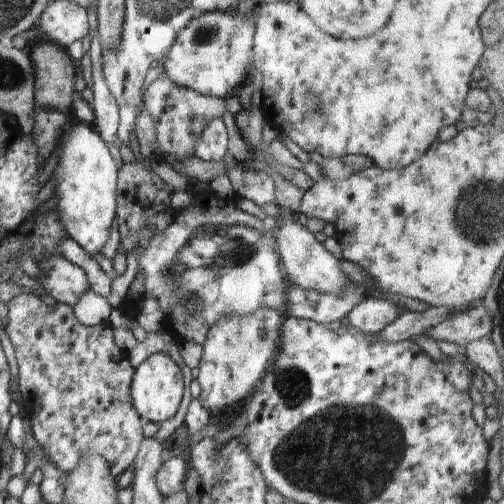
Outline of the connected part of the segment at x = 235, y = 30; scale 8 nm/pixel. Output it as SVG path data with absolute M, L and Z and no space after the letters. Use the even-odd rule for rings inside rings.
M257 9L246 17L228 11L214 11L192 19L178 33L168 54L161 58L166 76L174 84L201 95L227 99L237 94L251 71L256 14Z

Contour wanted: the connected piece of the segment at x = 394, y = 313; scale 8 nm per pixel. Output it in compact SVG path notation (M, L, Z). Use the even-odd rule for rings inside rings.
M366 296L347 314L349 324L363 333L378 334L399 316L400 307L386 299Z

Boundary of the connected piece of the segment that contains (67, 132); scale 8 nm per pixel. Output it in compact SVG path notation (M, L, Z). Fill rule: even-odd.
M85 122L66 126L58 146L60 155L53 171L56 173L56 187L52 196L58 198L54 210L65 234L93 258L94 254L101 253L116 216L119 168L102 137Z

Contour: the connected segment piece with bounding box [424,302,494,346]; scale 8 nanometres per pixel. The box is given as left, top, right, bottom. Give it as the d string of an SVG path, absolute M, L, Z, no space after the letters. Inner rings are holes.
M482 302L471 310L450 315L446 320L427 330L426 334L436 340L454 342L465 346L473 340L490 336L494 328L491 314Z

